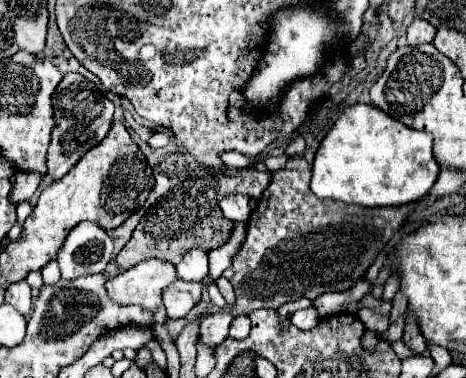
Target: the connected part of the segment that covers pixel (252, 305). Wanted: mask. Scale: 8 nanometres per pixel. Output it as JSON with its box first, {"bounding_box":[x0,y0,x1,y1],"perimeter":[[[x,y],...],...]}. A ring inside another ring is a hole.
{"bounding_box":[200,158,418,348],"perimeter":[[[288,158],[286,166],[272,172],[270,186],[264,190],[260,204],[252,210],[246,224],[246,240],[232,258],[232,286],[238,288],[234,314],[214,314],[200,322],[200,338],[210,348],[218,346],[228,336],[228,326],[234,316],[248,314],[258,308],[280,308],[286,302],[298,298],[316,298],[324,292],[344,292],[366,276],[366,270],[376,260],[378,252],[394,238],[408,214],[418,206],[406,204],[402,208],[358,208],[354,204],[342,204],[336,200],[318,200],[310,190],[312,166],[304,158]]]}

